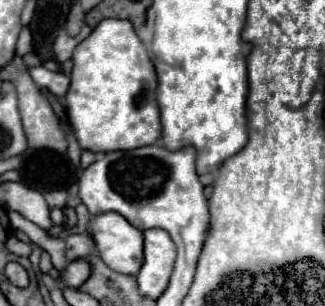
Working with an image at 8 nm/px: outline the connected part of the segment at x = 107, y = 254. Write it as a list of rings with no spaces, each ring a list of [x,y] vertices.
[[[108,211],[94,215],[88,221],[88,233],[102,261],[112,271],[134,275],[140,269],[140,257],[144,257],[142,231],[132,227],[120,213]]]

